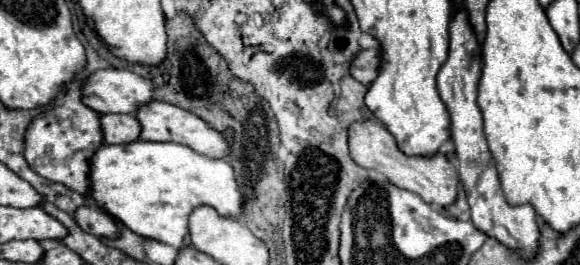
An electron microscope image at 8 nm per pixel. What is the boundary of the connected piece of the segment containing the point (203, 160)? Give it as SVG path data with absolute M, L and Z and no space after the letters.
M136 139L124 145L100 145L90 157L88 165L88 195L96 201L98 207L102 207L110 217L124 223L136 235L162 241L176 249L184 245L184 237L188 233L188 215L194 207L212 205L224 217L242 215L242 195L238 191L232 165L228 165L224 159L210 159L206 155L200 155L180 143L150 143Z

